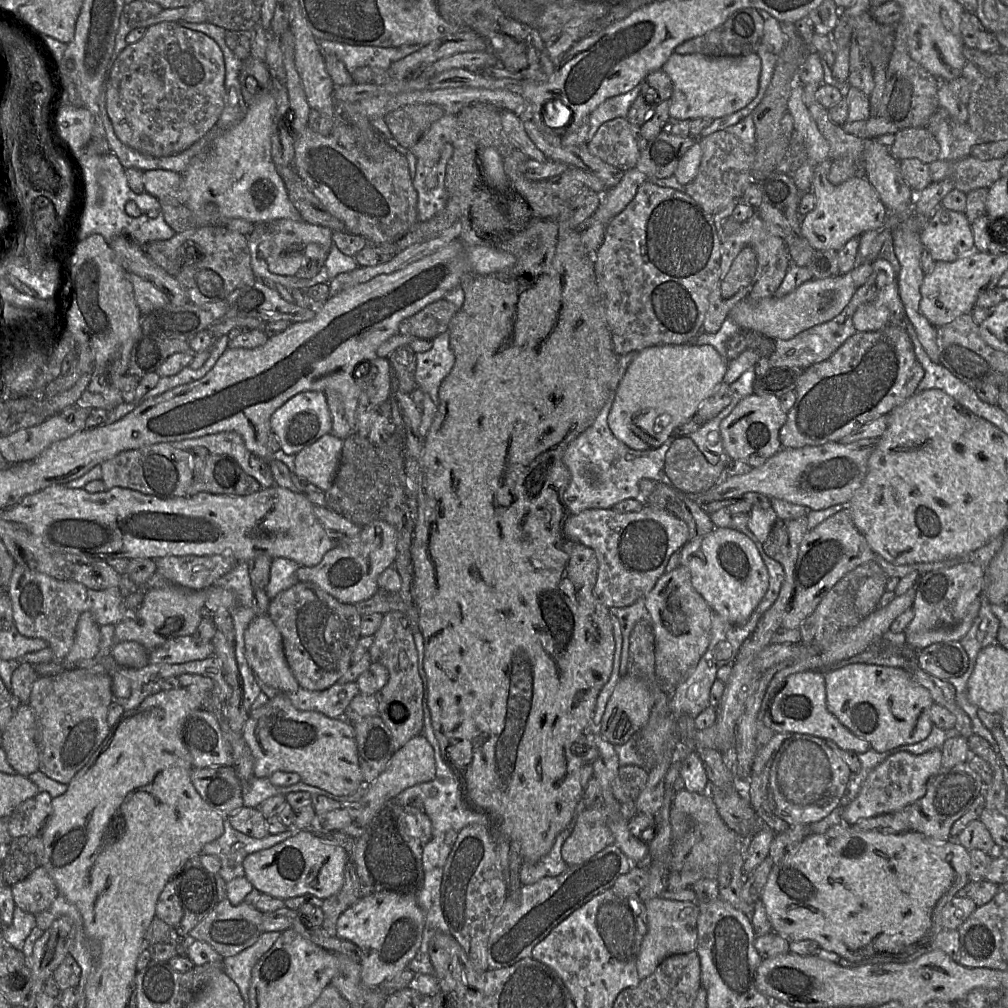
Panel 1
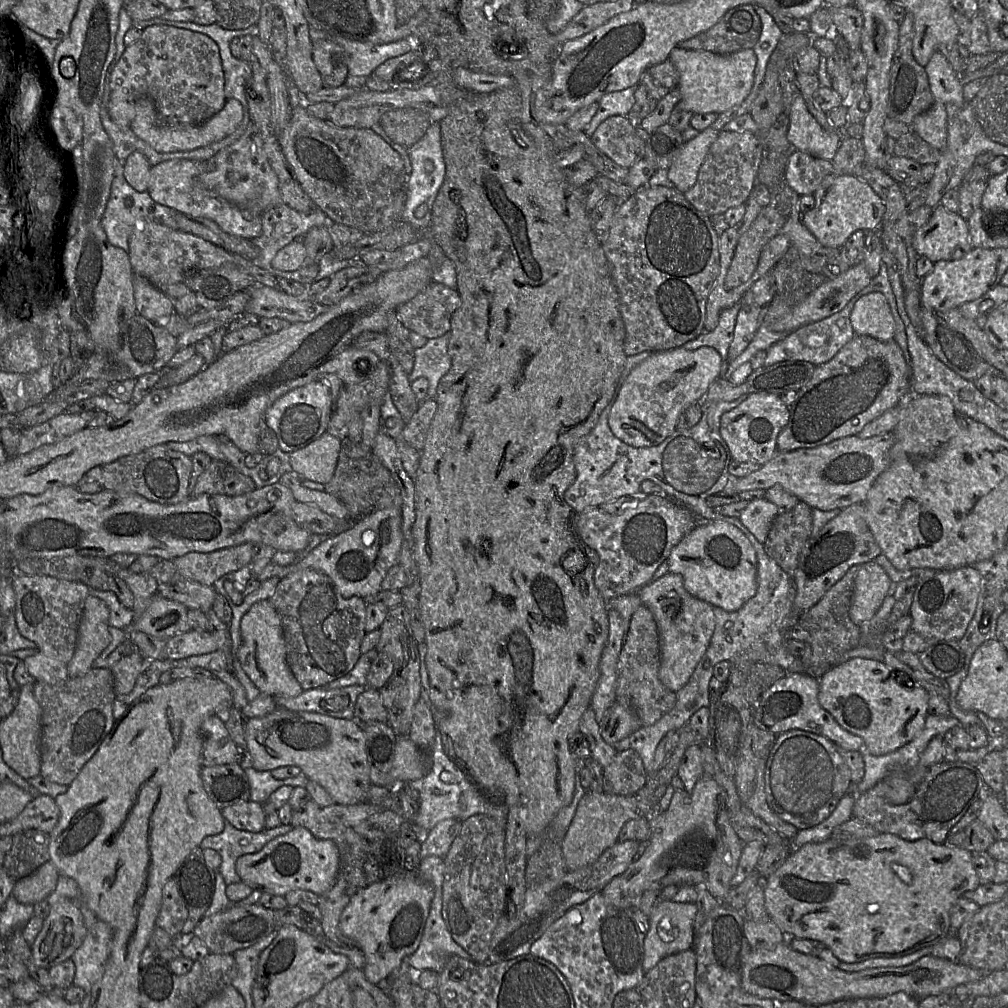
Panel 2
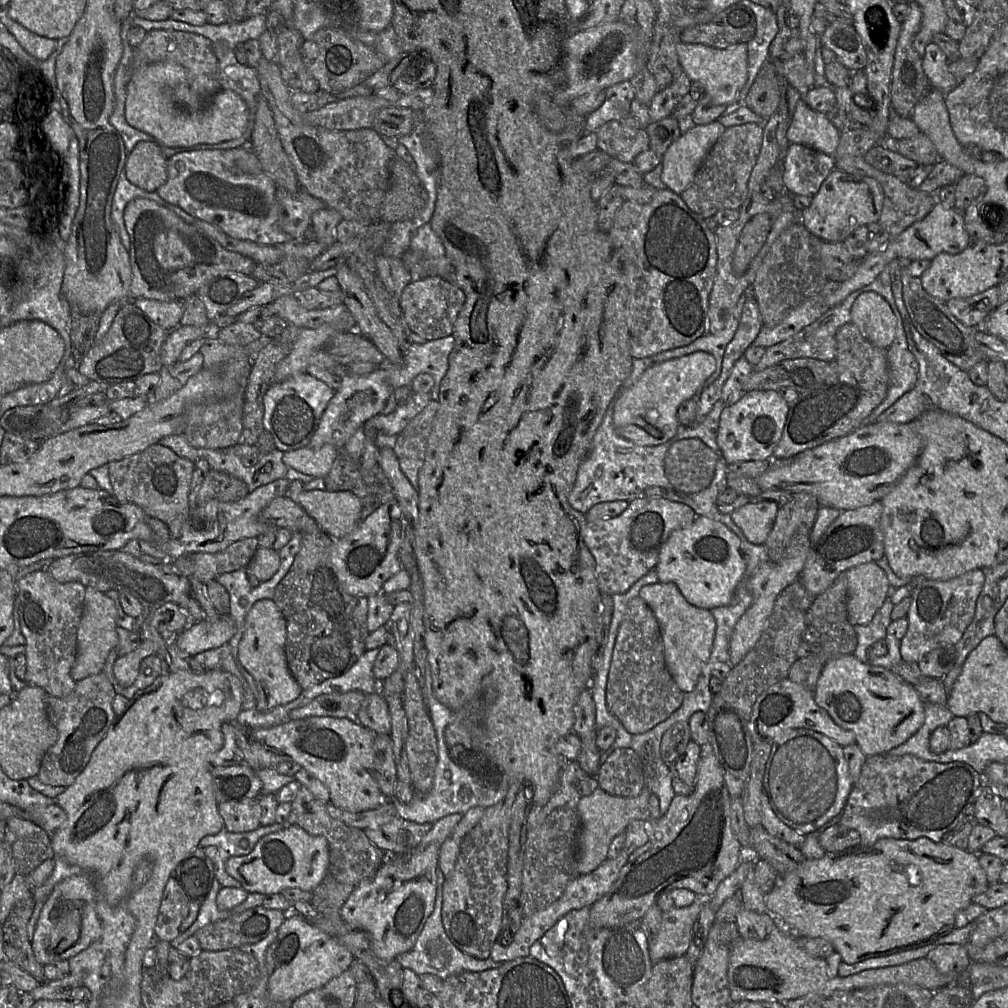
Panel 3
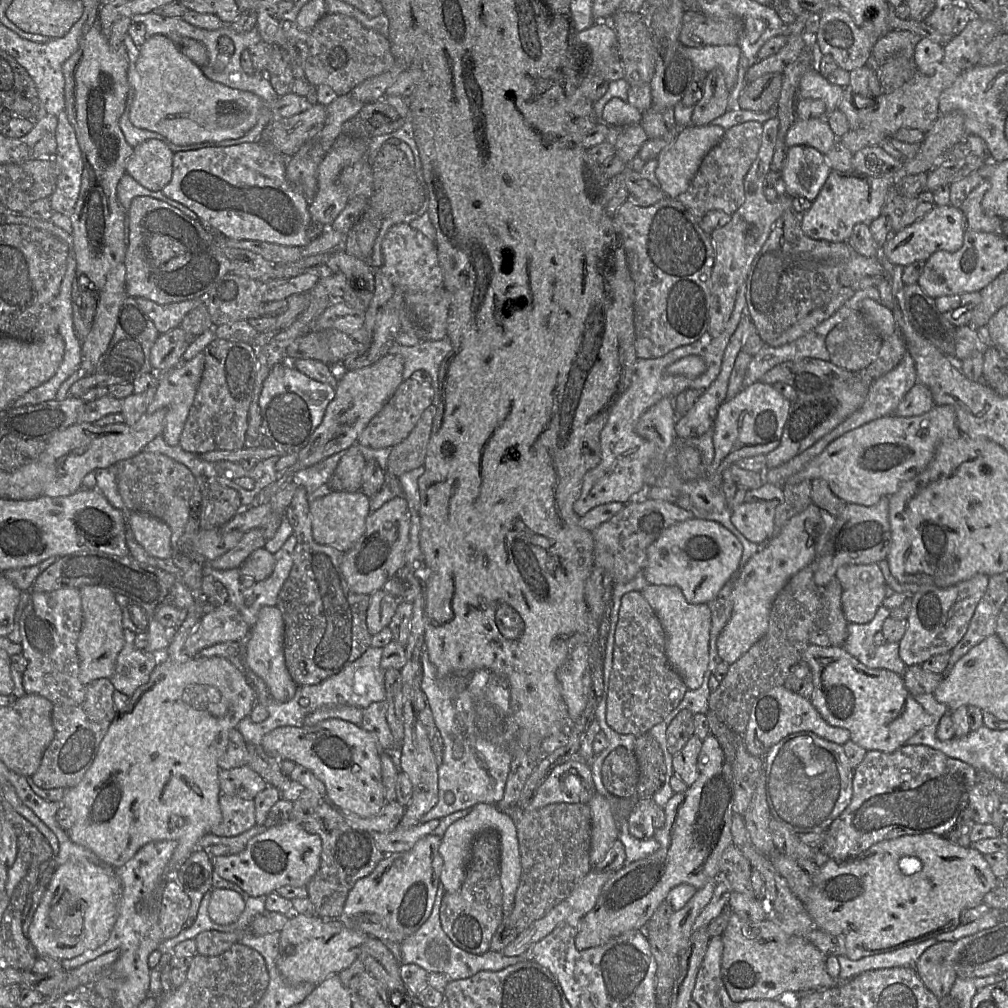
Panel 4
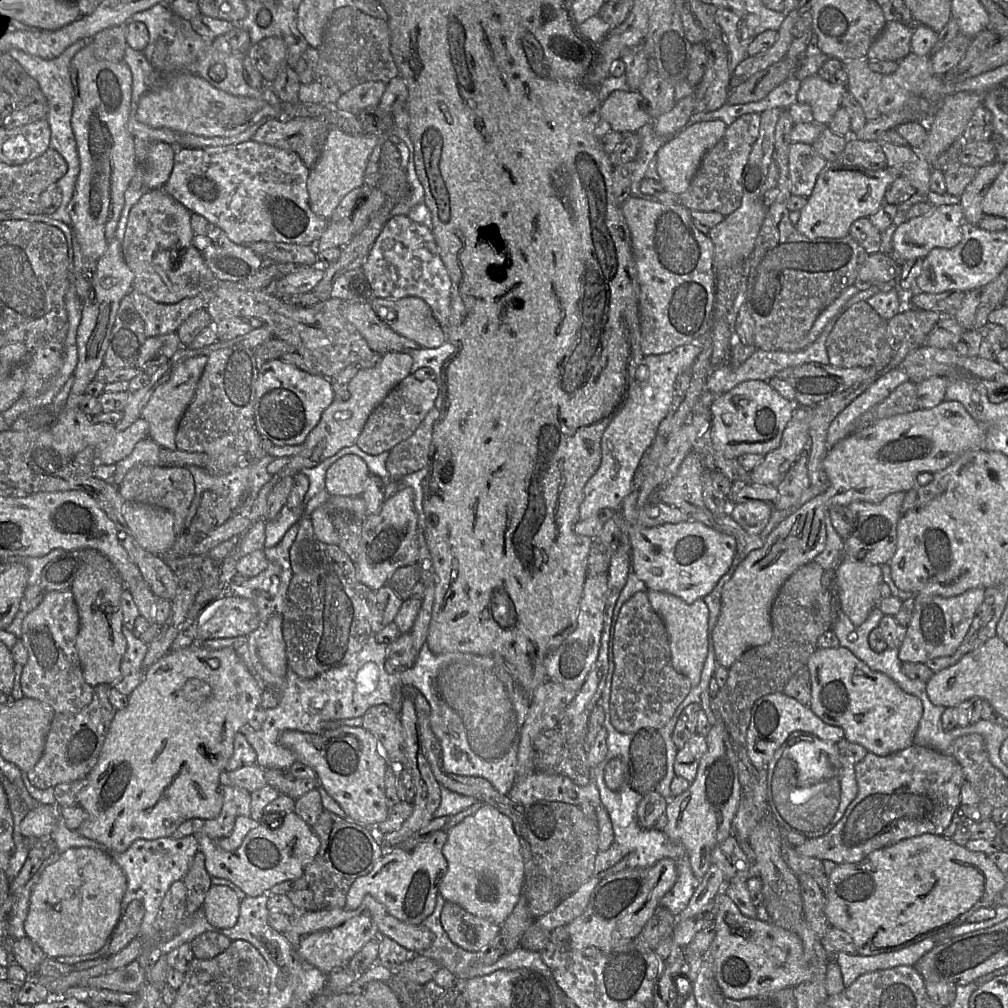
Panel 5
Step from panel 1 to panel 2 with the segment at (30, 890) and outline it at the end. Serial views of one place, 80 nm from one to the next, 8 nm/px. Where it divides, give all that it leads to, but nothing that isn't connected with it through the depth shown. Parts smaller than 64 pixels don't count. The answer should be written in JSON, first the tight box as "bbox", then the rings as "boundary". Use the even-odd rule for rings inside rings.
{"bbox":[12,860,59,905],"boundary":[[[49,860],[32,874],[16,881],[12,895],[22,904],[35,905],[54,892],[59,875],[57,867]]]}

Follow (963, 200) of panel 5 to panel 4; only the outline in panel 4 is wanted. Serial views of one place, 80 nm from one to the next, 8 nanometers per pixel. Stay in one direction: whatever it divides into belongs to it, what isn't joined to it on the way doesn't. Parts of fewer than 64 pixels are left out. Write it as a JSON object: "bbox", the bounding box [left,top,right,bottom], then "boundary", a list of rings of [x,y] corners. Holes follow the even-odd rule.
{"bbox":[960,179,1003,232],"boundary":[[[984,179],[965,199],[960,207],[964,216],[965,229],[979,232],[999,232],[1003,219],[997,216],[988,216],[982,208],[982,199],[990,189],[990,182]]]}

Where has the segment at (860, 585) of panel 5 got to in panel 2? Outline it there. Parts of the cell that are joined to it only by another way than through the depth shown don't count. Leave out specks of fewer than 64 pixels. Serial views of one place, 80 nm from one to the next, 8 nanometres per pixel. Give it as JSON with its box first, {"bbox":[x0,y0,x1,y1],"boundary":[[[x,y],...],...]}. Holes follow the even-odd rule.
{"bbox":[849,560,891,626],"boundary":[[[874,560],[860,564],[854,579],[849,616],[858,626],[870,620],[888,595],[891,579]]]}

